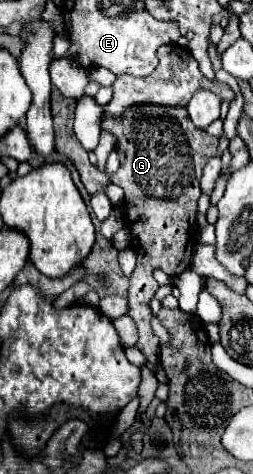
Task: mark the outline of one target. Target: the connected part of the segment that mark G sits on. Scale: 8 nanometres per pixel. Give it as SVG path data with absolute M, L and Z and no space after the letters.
M138 106L136 110L132 108L132 110L128 110L126 114L124 114L124 118L122 120L106 120L104 122L104 128L106 130L110 130L114 136L116 136L116 140L118 140L118 144L116 144L116 152L118 152L118 156L120 156L120 168L118 168L118 172L114 174L114 176L110 176L110 180L114 182L114 184L118 184L122 190L124 190L124 200L126 200L126 220L130 220L126 226L128 226L128 230L130 230L130 234L132 234L132 248L136 250L136 254L138 254L138 264L136 264L136 268L134 268L134 272L130 274L130 292L128 292L128 314L132 316L132 320L134 320L134 324L136 324L136 328L138 328L138 348L144 352L144 356L148 358L148 364L150 366L156 366L158 364L158 354L160 354L160 342L156 342L156 338L154 338L154 332L152 332L152 326L150 326L150 322L146 322L146 320L140 320L138 318L138 308L136 308L136 296L138 296L138 282L140 282L140 276L150 276L150 280L154 282L154 278L152 278L152 270L154 268L162 268L168 276L180 276L184 270L188 270L190 268L190 258L192 258L192 252L194 252L194 246L198 244L198 224L196 224L196 204L198 204L198 198L200 198L200 178L202 178L202 170L204 170L204 166L208 164L208 160L210 158L214 158L214 156L218 156L218 138L214 138L214 136L210 136L210 134L206 134L204 130L200 130L200 128L194 128L194 124L192 124L192 120L190 120L190 116L188 116L188 110L186 108L164 108L164 106Z

